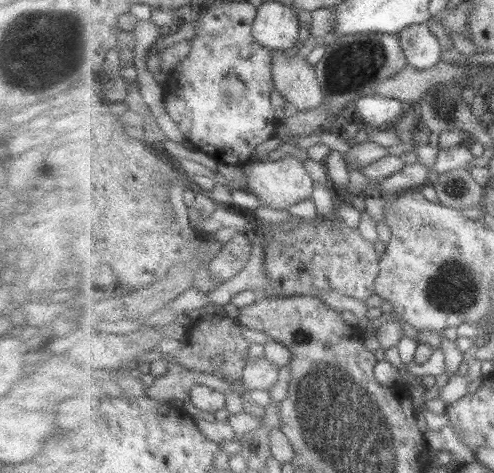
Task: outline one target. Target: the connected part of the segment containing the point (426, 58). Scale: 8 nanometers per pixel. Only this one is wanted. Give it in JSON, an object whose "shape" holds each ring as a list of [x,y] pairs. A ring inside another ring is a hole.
{"shape":[[[425,24],[413,25],[399,34],[408,62],[417,69],[434,68],[443,61],[437,35]]]}

